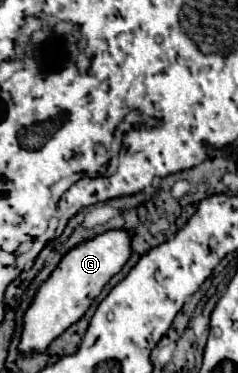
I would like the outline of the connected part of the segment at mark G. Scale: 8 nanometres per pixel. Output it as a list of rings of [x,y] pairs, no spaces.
[[[126,229],[104,231],[72,247],[60,259],[50,277],[38,287],[30,307],[26,309],[18,351],[22,355],[44,353],[58,335],[62,335],[70,325],[74,325],[86,313],[92,301],[102,293],[104,285],[126,265],[130,255],[132,255],[132,231]]]

